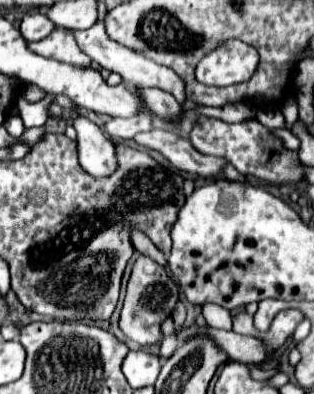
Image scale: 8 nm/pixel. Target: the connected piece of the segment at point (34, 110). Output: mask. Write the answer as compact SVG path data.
M44 99L40 103L18 103L24 127L26 129L42 127L46 123L46 119L48 119L48 105L50 103L52 103L50 99Z

